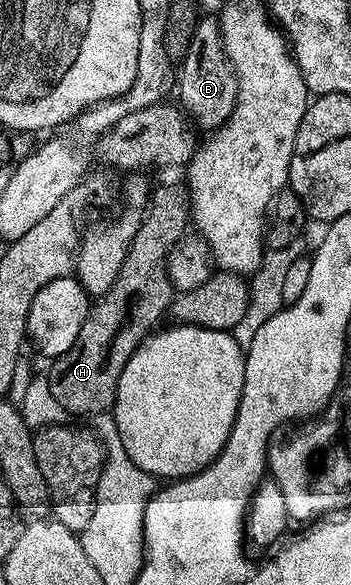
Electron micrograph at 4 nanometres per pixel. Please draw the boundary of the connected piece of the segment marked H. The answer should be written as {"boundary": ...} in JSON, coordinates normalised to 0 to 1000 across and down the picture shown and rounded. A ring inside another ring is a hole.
{"boundary":[[[530,316],[453,318],[427,326],[425,350],[396,378],[390,403],[373,412],[356,451],[345,451],[345,465],[322,492],[248,532],[245,544],[222,552],[208,590],[188,593],[142,621],[145,634],[131,634],[151,682],[182,696],[194,709],[279,711],[325,696],[333,656],[368,609],[379,609],[410,578],[456,556],[450,550],[464,537],[470,544],[487,528],[493,491],[476,463],[476,439],[521,402],[536,398],[544,378]],[[373,509],[419,511],[373,516]]]}

